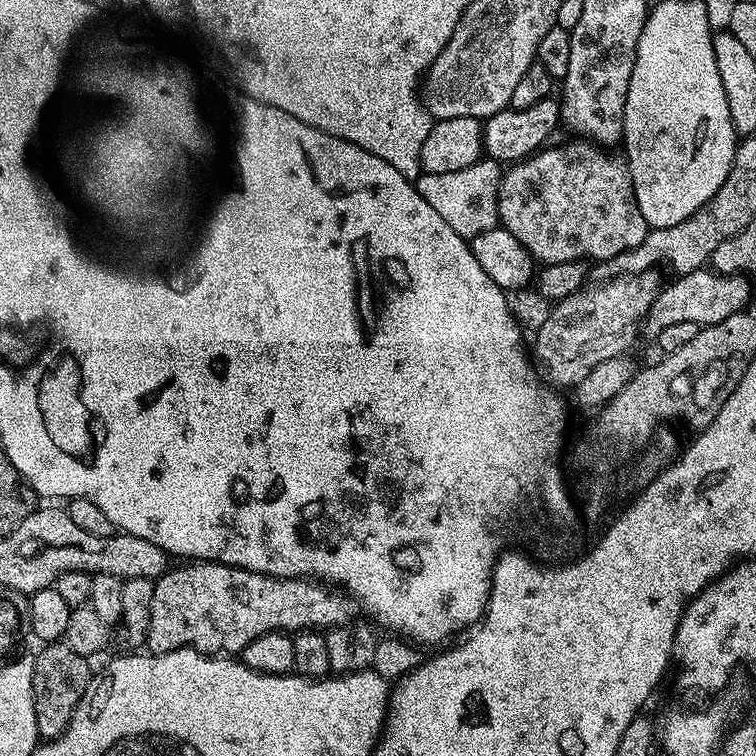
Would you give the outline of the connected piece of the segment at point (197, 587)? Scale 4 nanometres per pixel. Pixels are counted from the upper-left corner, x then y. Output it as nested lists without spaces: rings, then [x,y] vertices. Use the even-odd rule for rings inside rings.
[[[188,562],[185,565],[185,568],[173,567],[165,572],[153,586],[146,648],[157,656],[179,648],[194,648],[205,654],[238,654],[247,644],[254,642],[254,638],[262,638],[262,634],[327,630],[353,623],[355,616],[352,615],[358,612],[358,605],[351,595],[341,594],[307,578],[279,580],[277,576],[264,576],[261,572],[248,572],[245,568],[231,568],[228,564],[211,562]]]

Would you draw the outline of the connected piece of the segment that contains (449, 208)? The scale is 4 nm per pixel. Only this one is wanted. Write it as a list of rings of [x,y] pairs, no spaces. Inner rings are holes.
[[[482,158],[474,166],[466,166],[466,170],[454,170],[451,174],[424,172],[416,177],[414,183],[418,194],[426,198],[433,210],[438,210],[442,222],[454,226],[459,236],[471,238],[497,227],[500,218],[498,190],[501,175],[502,168],[497,161]]]

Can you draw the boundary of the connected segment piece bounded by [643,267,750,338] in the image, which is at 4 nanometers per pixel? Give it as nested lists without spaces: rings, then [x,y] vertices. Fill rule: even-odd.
[[[707,267],[694,270],[685,276],[676,276],[673,284],[665,283],[654,298],[648,315],[644,318],[643,327],[648,328],[649,337],[655,338],[666,326],[675,326],[678,322],[694,322],[701,326],[717,324],[730,314],[747,308],[750,299],[747,275],[724,276],[721,272],[709,270]]]

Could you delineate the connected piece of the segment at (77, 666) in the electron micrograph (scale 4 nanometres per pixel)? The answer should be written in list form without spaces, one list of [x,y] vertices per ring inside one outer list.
[[[48,642],[41,648],[44,649],[34,656],[34,718],[38,726],[38,737],[50,741],[66,730],[94,672],[88,669],[89,657],[74,654],[68,644]]]

